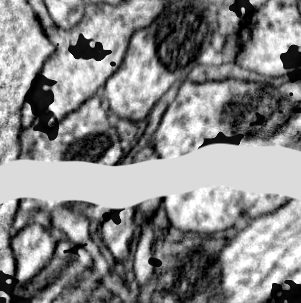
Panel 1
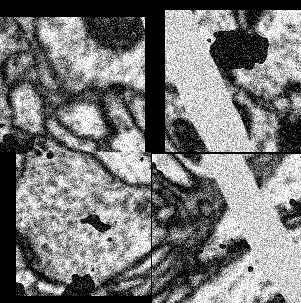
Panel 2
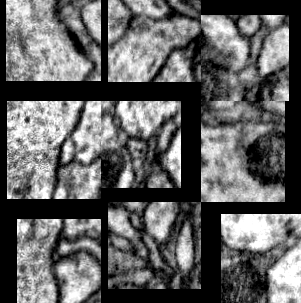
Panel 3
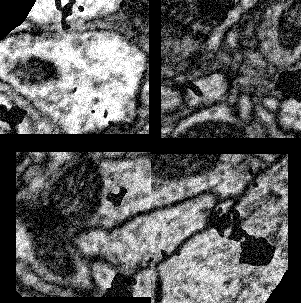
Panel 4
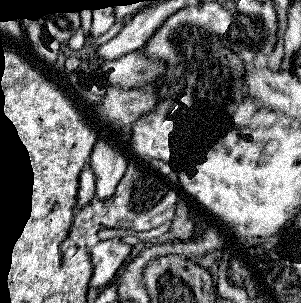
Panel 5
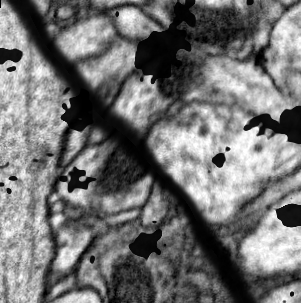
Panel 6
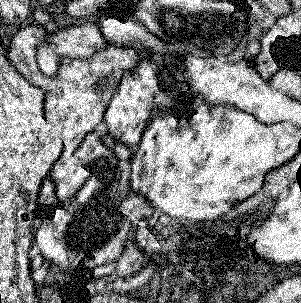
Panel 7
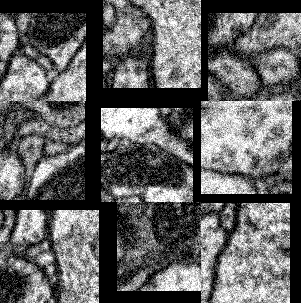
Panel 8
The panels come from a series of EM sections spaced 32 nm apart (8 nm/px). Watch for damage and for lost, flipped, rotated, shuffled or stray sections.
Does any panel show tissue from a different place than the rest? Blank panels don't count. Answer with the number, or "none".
2

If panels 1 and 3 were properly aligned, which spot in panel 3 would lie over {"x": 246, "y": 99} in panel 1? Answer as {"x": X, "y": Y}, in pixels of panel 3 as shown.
{"x": 260, "y": 140}

